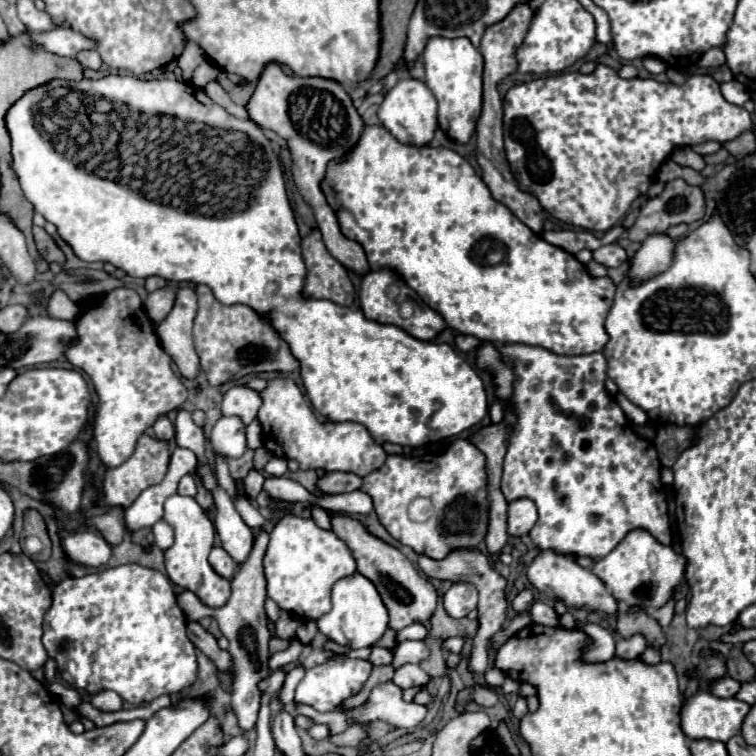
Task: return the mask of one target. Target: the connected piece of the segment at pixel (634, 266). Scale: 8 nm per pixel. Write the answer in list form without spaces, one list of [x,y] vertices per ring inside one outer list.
[[[649,235],[643,241],[641,249],[631,259],[631,269],[627,275],[633,279],[633,283],[639,283],[665,271],[671,265],[673,251],[675,251],[675,241],[671,237]]]

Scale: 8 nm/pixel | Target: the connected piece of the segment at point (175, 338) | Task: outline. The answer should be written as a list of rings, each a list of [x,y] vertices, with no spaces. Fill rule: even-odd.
[[[179,287],[177,289],[175,305],[173,305],[169,317],[164,319],[156,328],[156,334],[161,345],[163,345],[163,349],[169,353],[169,357],[179,367],[181,375],[187,377],[187,379],[195,379],[197,373],[199,373],[199,357],[195,353],[193,337],[191,337],[195,315],[197,315],[197,295],[195,295],[195,289],[191,289],[191,287]]]

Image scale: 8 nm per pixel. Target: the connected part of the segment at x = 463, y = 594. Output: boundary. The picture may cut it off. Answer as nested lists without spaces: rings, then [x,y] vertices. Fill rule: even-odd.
[[[455,583],[443,597],[445,611],[459,619],[477,607],[477,589],[469,583]]]

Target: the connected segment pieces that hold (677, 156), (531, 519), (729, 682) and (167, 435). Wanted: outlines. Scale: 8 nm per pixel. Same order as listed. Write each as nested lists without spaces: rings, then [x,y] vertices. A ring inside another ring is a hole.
[[[681,147],[681,149],[677,149],[671,159],[673,159],[675,163],[679,163],[679,165],[683,165],[683,167],[691,167],[691,169],[695,169],[695,171],[703,171],[703,167],[705,167],[703,157],[697,155],[691,147]]]
[[[517,499],[509,503],[507,511],[507,533],[513,537],[527,535],[537,521],[537,509],[529,499]]]
[[[723,677],[711,685],[711,693],[717,697],[735,697],[739,689],[741,689],[741,683],[733,681],[731,677]]]
[[[165,415],[155,421],[153,431],[155,431],[155,437],[157,437],[157,439],[171,439],[171,437],[175,435],[174,425]]]

